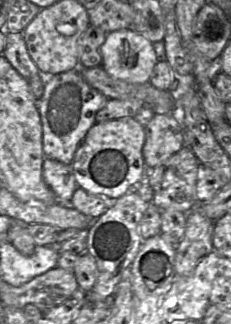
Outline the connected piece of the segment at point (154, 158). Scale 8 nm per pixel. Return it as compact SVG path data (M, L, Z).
M155 114L145 130L143 156L147 169L163 164L184 147L182 125L174 114Z

